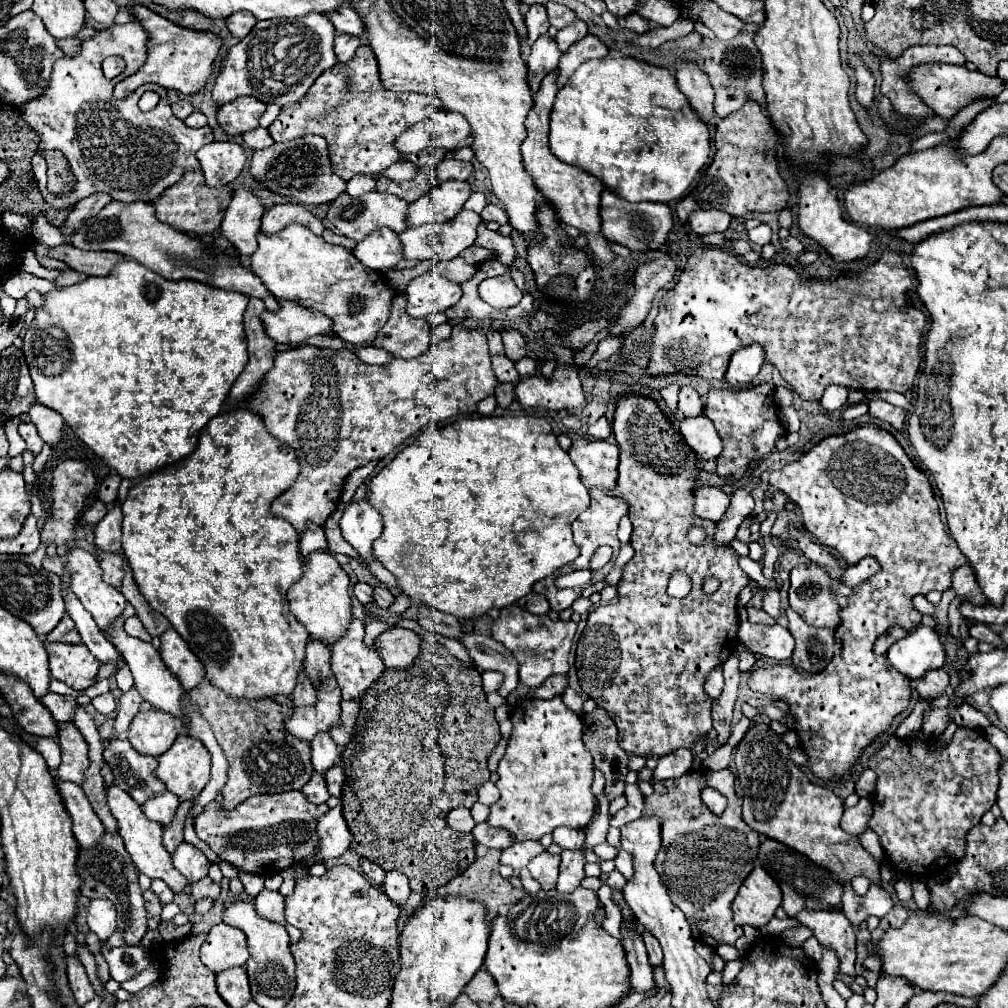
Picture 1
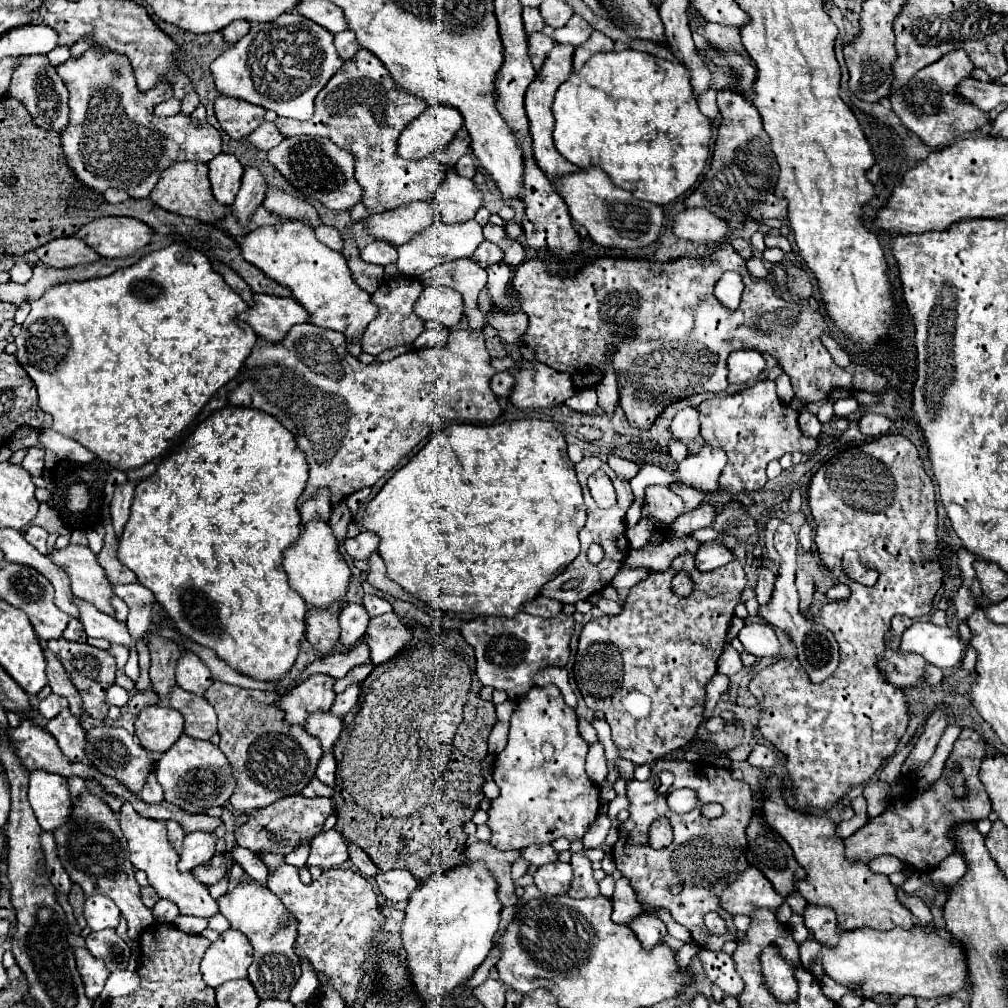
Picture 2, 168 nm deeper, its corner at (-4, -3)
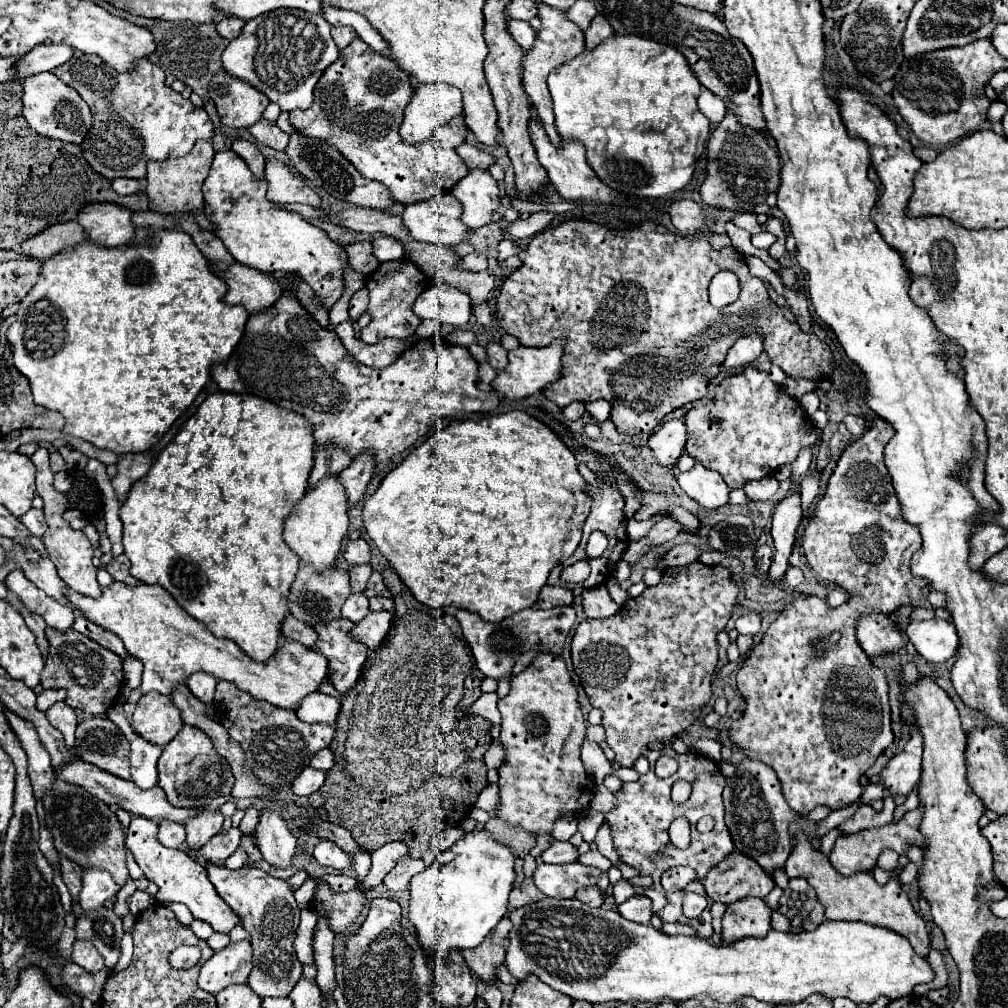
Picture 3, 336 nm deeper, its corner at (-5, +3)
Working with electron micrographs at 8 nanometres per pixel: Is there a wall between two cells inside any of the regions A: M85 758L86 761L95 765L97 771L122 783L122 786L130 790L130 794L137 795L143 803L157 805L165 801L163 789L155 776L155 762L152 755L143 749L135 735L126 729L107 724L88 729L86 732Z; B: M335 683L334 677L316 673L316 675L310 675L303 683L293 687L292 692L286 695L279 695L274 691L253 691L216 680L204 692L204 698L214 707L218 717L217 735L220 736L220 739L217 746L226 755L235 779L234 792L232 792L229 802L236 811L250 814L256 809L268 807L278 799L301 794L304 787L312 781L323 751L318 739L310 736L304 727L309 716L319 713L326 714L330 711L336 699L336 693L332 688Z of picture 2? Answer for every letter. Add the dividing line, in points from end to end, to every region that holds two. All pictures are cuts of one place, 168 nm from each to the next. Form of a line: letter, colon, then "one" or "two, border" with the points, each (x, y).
A: two, border (153, 771), (148, 775), (137, 796)
B: two, border (281, 695), (276, 703), (284, 712), (283, 718), (290, 724), (297, 724), (303, 728)

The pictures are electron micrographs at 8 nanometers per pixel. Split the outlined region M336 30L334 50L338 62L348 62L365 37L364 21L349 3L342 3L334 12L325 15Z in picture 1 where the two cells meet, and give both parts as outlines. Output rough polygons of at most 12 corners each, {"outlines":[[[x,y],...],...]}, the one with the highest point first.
{"outlines":[[[349,3],[325,15],[338,34],[364,39],[364,21]],[[335,34],[338,62],[348,62],[363,39],[351,34]]]}

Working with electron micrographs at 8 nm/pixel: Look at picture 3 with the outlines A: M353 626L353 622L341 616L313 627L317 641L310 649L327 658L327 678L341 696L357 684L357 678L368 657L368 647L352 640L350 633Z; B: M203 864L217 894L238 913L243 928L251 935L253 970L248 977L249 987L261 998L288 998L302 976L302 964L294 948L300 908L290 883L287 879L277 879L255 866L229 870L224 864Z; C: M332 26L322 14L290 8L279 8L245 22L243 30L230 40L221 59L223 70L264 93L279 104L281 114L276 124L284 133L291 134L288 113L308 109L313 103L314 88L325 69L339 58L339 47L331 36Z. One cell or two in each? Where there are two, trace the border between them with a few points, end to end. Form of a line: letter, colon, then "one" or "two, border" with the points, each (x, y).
A: one
B: one
C: one

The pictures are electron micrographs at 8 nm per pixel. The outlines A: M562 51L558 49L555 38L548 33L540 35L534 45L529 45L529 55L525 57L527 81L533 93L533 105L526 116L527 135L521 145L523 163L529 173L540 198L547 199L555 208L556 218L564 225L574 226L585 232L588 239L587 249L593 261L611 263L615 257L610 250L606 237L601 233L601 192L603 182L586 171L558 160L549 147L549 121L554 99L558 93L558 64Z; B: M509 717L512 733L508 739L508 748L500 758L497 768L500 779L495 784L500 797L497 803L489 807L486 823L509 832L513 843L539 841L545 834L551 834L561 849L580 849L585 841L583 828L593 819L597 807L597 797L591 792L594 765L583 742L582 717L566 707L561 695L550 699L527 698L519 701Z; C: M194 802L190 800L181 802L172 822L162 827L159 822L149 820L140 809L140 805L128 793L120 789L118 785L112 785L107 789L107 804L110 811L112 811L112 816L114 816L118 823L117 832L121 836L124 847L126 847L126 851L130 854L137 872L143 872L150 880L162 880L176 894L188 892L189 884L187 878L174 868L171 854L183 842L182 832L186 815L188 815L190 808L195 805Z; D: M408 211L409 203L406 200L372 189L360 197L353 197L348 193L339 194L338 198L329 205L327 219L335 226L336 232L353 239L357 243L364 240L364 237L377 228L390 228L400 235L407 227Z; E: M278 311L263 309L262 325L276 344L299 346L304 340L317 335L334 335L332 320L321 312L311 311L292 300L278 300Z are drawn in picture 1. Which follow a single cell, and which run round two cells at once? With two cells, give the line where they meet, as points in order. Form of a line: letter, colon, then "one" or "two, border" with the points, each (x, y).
A: two, border (557, 67), (541, 81), (534, 93)
B: two, border (582, 829), (559, 826), (551, 834)
C: two, border (163, 827), (162, 844), (170, 854)
D: one
E: one

